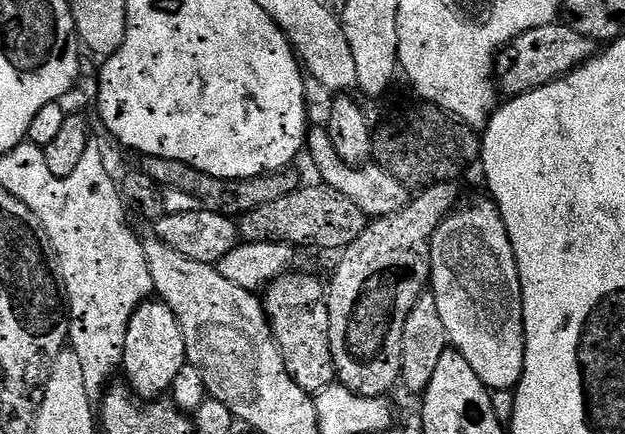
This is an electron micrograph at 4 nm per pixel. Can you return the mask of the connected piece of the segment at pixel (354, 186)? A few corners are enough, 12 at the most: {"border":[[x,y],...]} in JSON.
{"border":[[310,129],[320,181],[370,219],[408,206],[410,187],[376,164],[348,166],[328,129]]}

